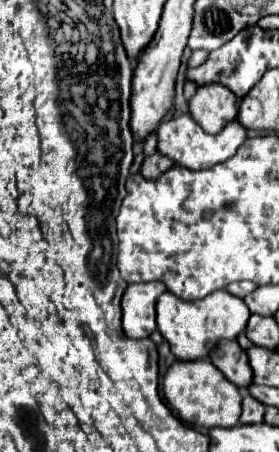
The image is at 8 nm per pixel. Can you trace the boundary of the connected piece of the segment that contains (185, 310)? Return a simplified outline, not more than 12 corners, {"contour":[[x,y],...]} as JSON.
{"contour":[[164,291],[158,331],[180,361],[208,357],[250,317],[228,291],[192,303]]}

